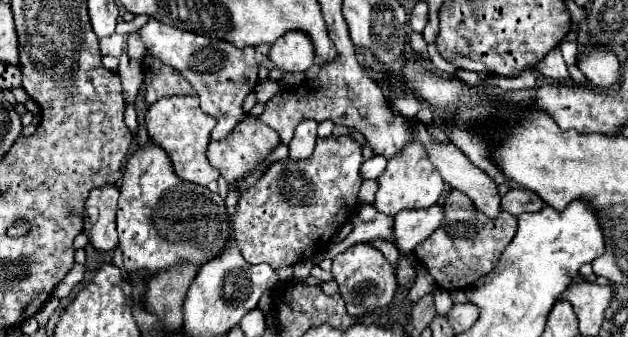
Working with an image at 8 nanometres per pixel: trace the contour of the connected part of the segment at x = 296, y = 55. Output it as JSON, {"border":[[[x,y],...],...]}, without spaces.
{"border":[[[290,31],[288,35],[282,35],[282,39],[270,49],[270,59],[284,71],[306,71],[314,63],[314,57],[312,39],[308,39],[304,31]]]}

